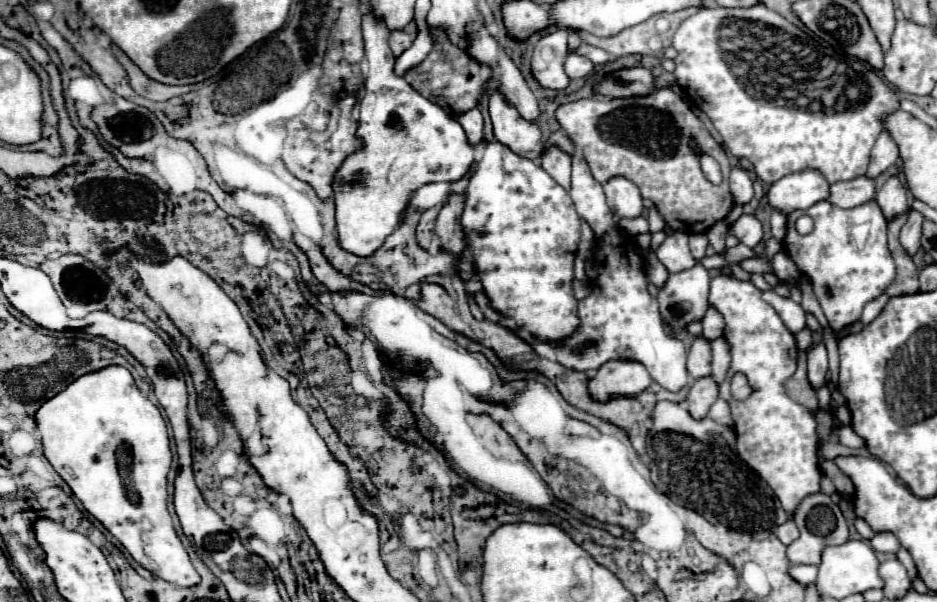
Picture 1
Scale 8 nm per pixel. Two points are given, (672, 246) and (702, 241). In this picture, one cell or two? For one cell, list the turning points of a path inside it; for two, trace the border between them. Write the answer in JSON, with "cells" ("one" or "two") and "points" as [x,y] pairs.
{"cells":"two","points":[[689,235],[688,242],[690,252],[698,262]]}

